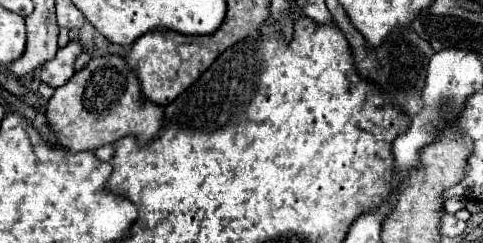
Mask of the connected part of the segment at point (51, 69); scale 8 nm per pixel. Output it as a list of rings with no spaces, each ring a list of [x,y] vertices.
[[[70,42],[64,48],[58,48],[56,56],[42,66],[40,82],[52,88],[66,84],[74,76],[74,60],[80,52],[82,52],[80,44],[74,44],[74,42]]]

